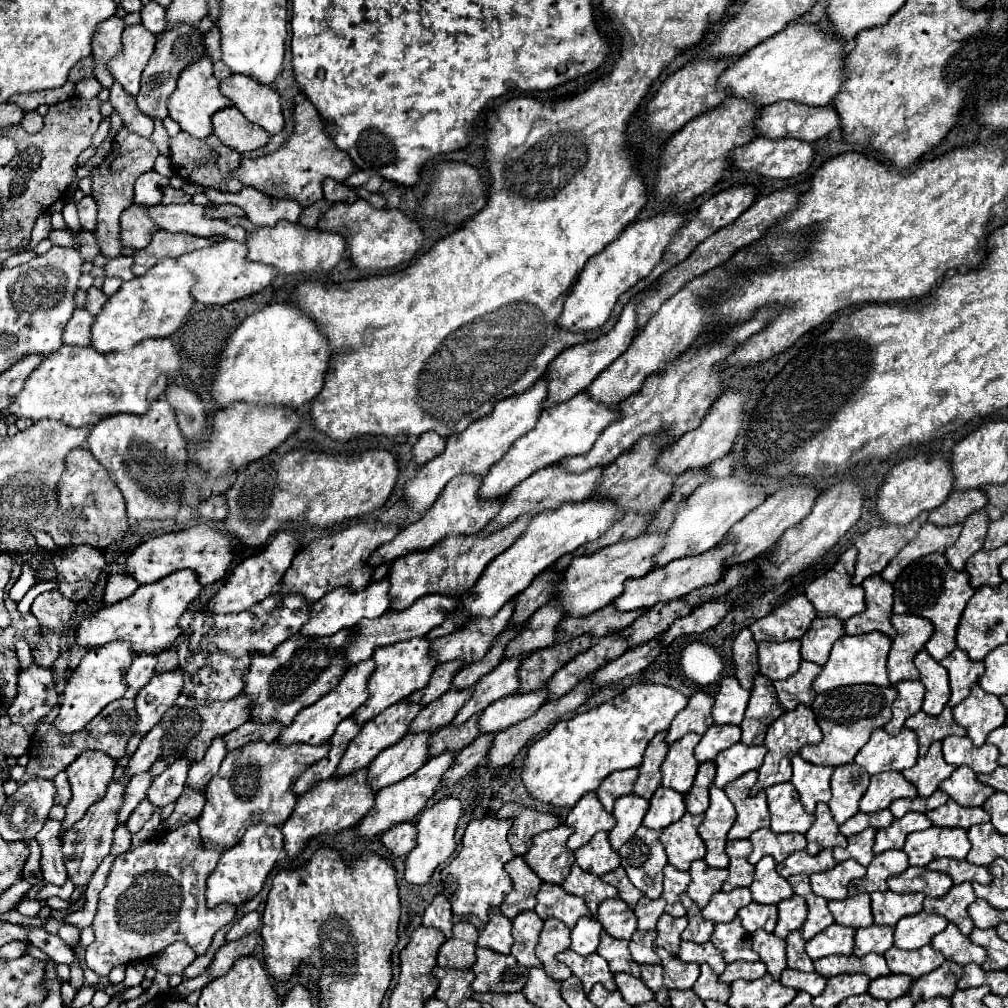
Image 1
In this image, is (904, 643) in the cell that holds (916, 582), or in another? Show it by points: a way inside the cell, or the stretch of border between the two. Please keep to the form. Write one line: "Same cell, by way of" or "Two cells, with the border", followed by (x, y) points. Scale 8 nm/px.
Two cells, with the border (892, 615), (914, 614), (915, 616), (922, 616), (933, 623), (934, 632), (931, 639), (927, 642), (925, 649)

